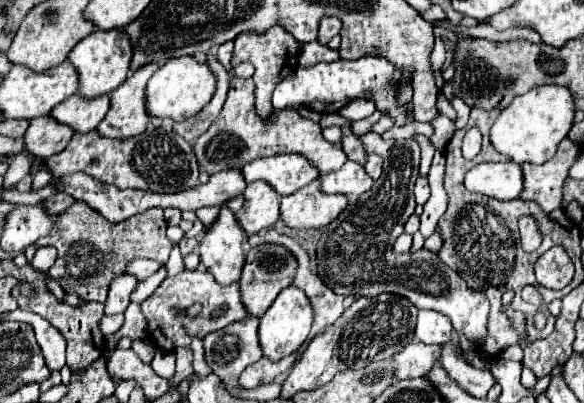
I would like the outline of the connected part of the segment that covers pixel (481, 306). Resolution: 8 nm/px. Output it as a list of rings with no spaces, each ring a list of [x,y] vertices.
[[[371,131],[359,137],[366,153],[376,153],[383,157],[383,175],[373,183],[373,187],[363,193],[357,201],[357,205],[347,205],[335,221],[325,225],[323,237],[317,243],[317,275],[325,285],[329,285],[335,293],[339,295],[355,295],[355,297],[377,297],[381,293],[393,293],[401,295],[407,301],[411,301],[417,309],[433,309],[443,315],[447,315],[453,323],[455,333],[459,335],[463,351],[475,351],[477,349],[477,339],[487,335],[487,315],[489,315],[489,301],[485,293],[475,291],[467,287],[461,277],[449,269],[435,253],[431,251],[415,251],[407,255],[397,255],[393,253],[393,243],[397,237],[403,233],[405,221],[413,215],[415,211],[415,197],[413,197],[413,185],[419,175],[419,145],[412,139],[409,143],[400,144],[392,140],[384,140],[380,135]]]

